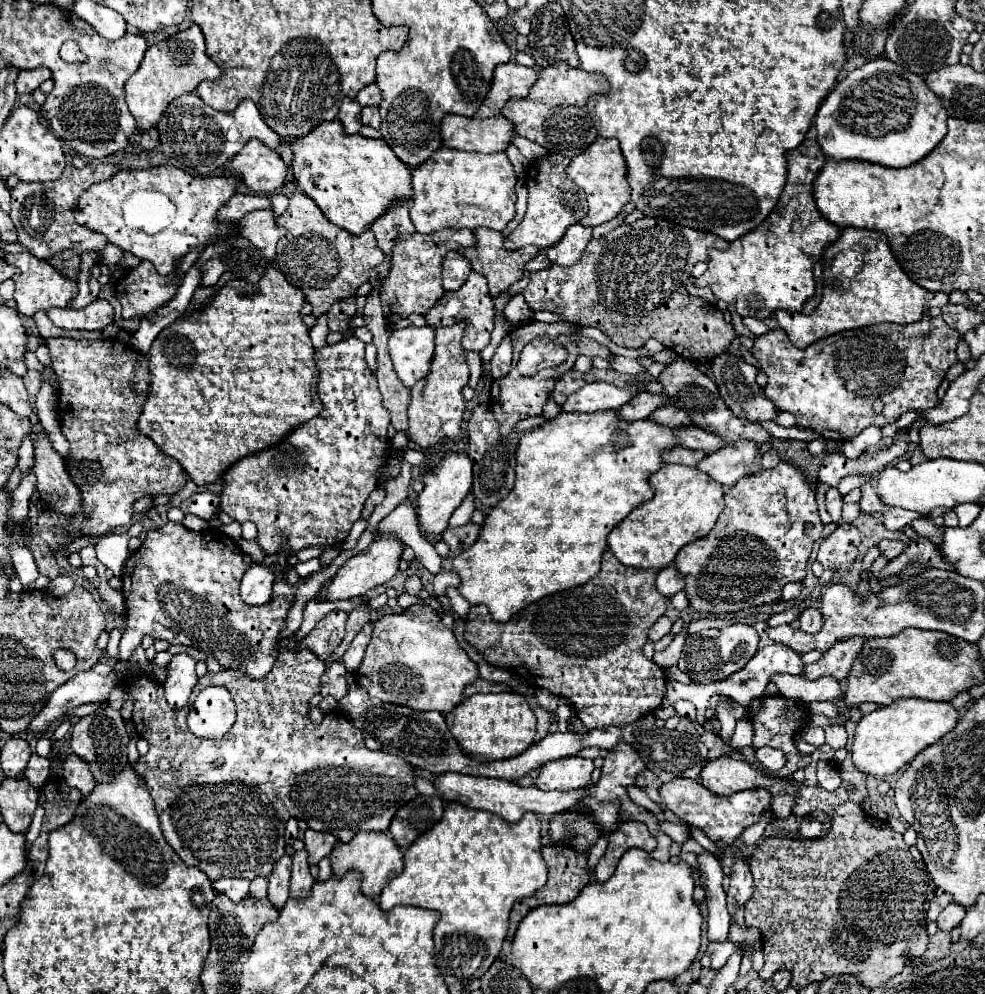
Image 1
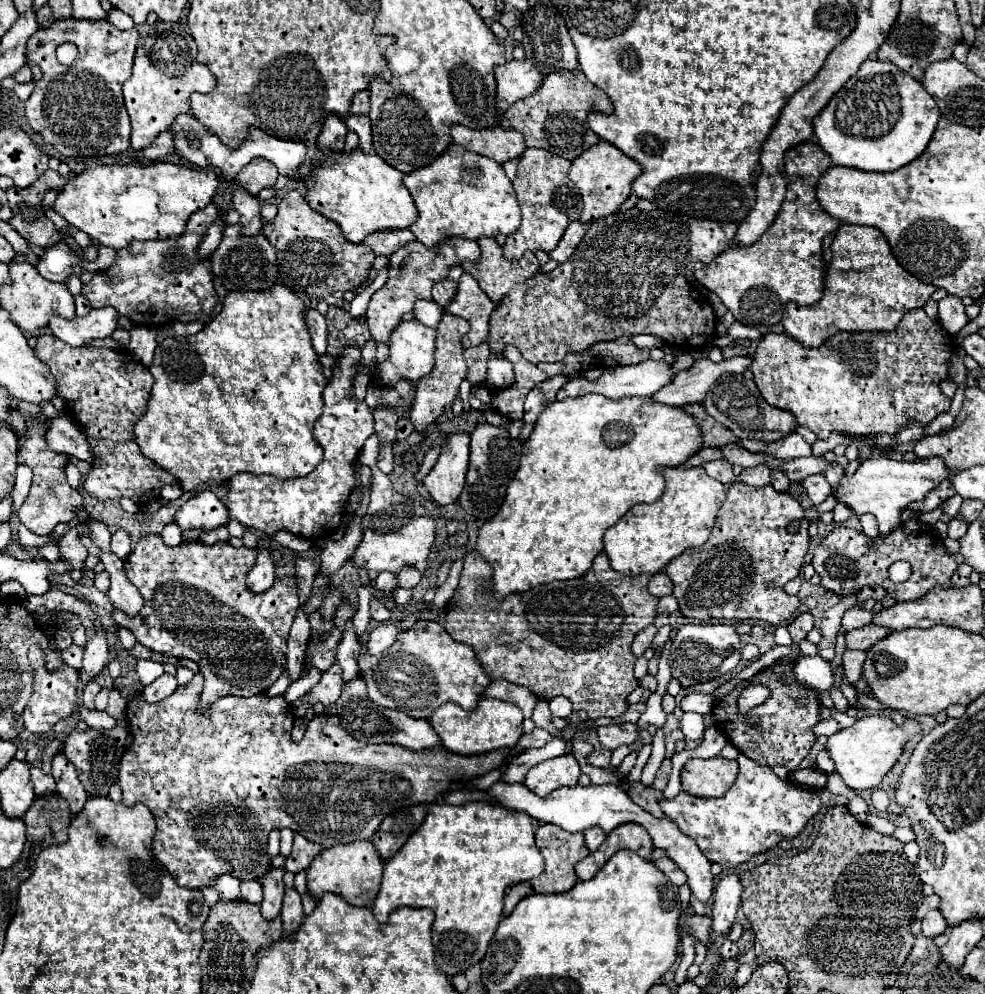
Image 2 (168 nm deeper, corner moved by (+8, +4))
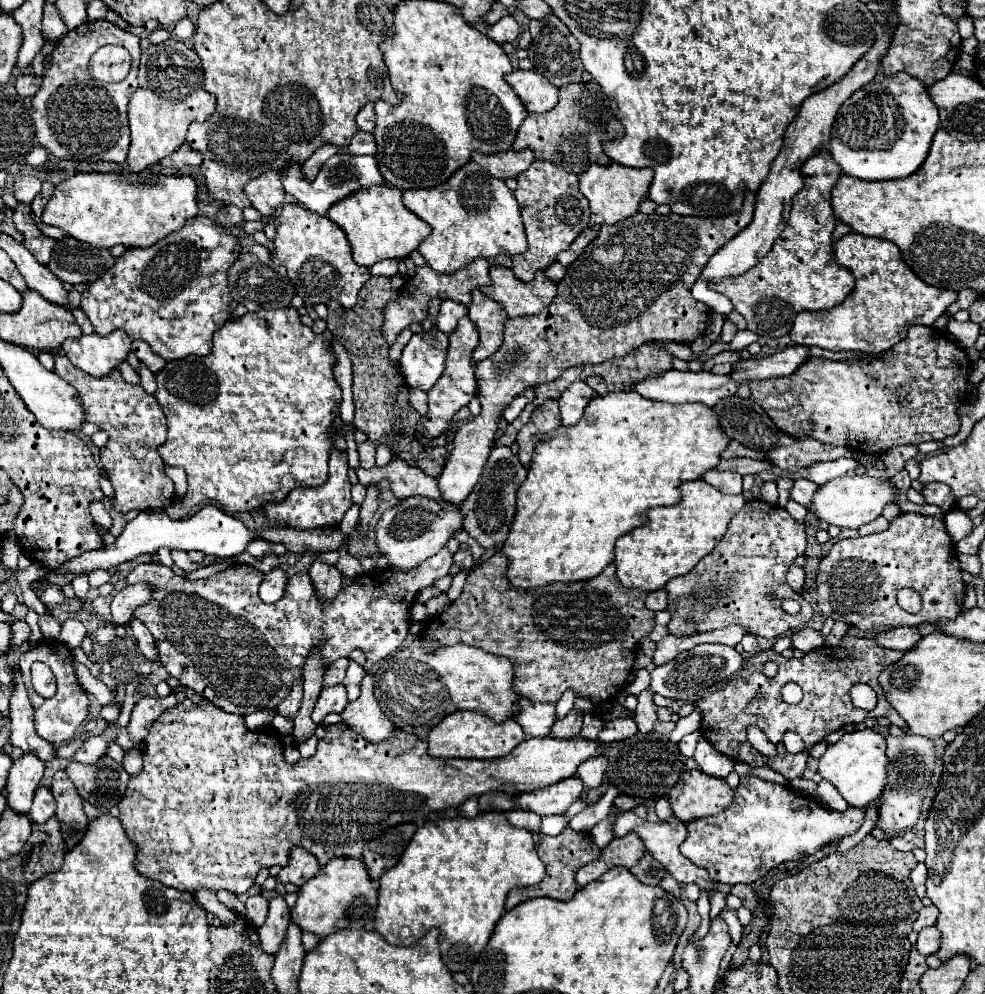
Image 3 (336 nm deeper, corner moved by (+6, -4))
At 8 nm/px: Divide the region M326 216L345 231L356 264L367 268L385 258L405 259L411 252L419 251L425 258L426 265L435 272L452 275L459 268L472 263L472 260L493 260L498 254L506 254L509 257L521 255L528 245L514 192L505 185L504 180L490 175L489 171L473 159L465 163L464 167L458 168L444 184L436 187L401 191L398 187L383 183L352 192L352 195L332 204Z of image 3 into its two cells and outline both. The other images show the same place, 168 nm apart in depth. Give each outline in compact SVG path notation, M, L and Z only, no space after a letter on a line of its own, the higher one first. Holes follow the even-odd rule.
M473 159L458 168L444 184L436 187L409 189L402 191L402 202L413 214L431 228L429 236L421 242L418 251L426 260L426 265L435 272L452 275L453 272L472 263L472 260L485 258L493 260L498 254L506 254L509 257L521 255L527 250L527 237L519 209L519 203L514 192L505 185L504 180L490 175Z
M388 183L377 184L374 187L352 192L352 195L338 200L336 204L332 204L332 207L329 207L328 212L326 212L326 216L329 217L331 222L335 222L337 226L345 231L347 240L351 245L352 257L356 264L367 268L370 268L375 262L385 260L385 258L405 259L411 252L418 251L421 242L431 232L431 228L427 223L403 205L400 188L393 187Z

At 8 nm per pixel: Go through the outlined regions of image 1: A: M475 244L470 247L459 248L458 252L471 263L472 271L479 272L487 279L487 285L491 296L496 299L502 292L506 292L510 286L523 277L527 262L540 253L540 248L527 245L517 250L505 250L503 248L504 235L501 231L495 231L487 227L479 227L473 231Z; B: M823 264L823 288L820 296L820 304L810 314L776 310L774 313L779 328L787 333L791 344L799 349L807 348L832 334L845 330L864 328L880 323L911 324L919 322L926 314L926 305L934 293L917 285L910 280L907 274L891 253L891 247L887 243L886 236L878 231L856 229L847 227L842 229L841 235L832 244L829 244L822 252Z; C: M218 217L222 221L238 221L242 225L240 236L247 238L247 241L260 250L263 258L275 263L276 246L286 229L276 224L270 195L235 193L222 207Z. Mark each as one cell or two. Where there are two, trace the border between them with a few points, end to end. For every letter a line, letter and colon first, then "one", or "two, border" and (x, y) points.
A: one
B: one
C: two, border (272, 211), (270, 209), (251, 211), (238, 221)

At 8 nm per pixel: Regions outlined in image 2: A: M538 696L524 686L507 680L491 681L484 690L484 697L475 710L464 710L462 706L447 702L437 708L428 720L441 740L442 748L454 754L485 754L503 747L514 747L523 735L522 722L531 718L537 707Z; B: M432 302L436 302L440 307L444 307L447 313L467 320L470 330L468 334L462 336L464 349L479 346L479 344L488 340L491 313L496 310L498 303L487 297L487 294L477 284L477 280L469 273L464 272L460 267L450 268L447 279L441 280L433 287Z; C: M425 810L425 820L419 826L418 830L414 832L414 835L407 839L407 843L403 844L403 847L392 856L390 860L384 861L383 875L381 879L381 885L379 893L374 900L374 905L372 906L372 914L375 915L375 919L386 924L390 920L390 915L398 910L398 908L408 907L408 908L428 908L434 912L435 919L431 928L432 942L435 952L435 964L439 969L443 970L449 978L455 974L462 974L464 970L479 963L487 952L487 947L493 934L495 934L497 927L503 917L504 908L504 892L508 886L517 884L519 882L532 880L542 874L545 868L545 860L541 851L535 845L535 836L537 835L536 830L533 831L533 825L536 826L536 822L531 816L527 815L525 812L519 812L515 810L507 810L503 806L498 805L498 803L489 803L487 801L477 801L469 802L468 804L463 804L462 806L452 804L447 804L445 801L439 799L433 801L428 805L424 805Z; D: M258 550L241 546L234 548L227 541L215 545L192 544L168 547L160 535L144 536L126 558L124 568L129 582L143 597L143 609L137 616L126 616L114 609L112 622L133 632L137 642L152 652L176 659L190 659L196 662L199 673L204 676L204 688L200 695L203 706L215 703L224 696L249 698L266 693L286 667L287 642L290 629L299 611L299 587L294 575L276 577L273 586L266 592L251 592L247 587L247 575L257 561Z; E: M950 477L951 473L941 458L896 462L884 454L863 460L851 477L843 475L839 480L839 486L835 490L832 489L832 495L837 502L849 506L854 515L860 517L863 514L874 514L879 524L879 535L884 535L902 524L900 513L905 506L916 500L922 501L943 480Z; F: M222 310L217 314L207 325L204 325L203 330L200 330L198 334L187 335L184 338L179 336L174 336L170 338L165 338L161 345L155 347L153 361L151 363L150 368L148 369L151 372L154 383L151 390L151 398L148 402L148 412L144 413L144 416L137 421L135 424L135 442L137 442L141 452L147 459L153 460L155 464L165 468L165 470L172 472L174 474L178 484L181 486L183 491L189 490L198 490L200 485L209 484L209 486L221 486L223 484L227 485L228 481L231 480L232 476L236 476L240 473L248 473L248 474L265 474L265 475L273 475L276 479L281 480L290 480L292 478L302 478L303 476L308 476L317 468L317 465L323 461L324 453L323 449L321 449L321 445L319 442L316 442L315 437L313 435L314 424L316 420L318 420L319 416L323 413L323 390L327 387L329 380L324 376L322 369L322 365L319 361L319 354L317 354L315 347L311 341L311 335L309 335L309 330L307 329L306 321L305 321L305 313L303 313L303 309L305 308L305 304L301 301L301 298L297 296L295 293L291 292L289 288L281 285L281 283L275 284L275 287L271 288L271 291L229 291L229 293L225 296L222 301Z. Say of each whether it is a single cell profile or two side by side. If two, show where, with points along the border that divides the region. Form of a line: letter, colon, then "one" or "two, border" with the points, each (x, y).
A: two, border (484, 697), (512, 702), (519, 708), (524, 717)
B: two, border (464, 272), (459, 277), (454, 298), (444, 307)
C: one
D: one
E: one
F: one

